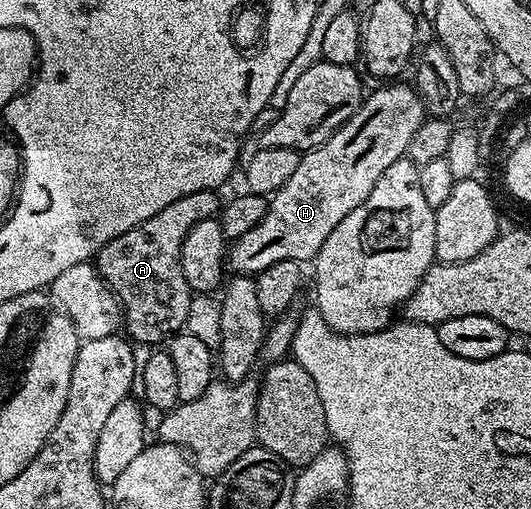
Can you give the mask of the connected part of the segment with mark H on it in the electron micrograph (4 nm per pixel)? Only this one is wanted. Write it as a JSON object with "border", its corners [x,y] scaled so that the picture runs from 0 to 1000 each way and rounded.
{"border":[[[731,163],[725,175],[708,175],[687,189],[682,204],[670,212],[669,226],[657,234],[650,246],[637,257],[629,257],[629,265],[621,265],[621,273],[606,285],[595,287],[591,293],[578,295],[567,306],[561,328],[554,334],[554,344],[546,344],[546,352],[539,352],[539,360],[522,379],[510,381],[505,395],[505,413],[493,430],[490,442],[480,442],[471,454],[463,454],[463,462],[443,468],[435,475],[433,487],[426,497],[426,521],[439,538],[469,538],[480,540],[501,532],[501,525],[516,525],[516,517],[531,517],[533,513],[563,513],[567,517],[586,515],[595,503],[595,495],[606,485],[606,477],[614,477],[614,470],[621,462],[621,454],[629,454],[629,446],[637,446],[637,438],[644,438],[644,430],[652,430],[652,422],[659,422],[659,415],[667,415],[667,407],[674,407],[689,391],[689,383],[697,383],[697,375],[704,375],[704,360],[712,360],[712,352],[719,352],[719,336],[727,336],[727,328],[734,328],[734,320],[755,314],[766,303],[772,273],[780,273],[780,257],[787,257],[787,250],[798,244],[802,236],[802,216],[797,198],[791,196],[789,183],[774,165],[746,167],[753,163]]]}

